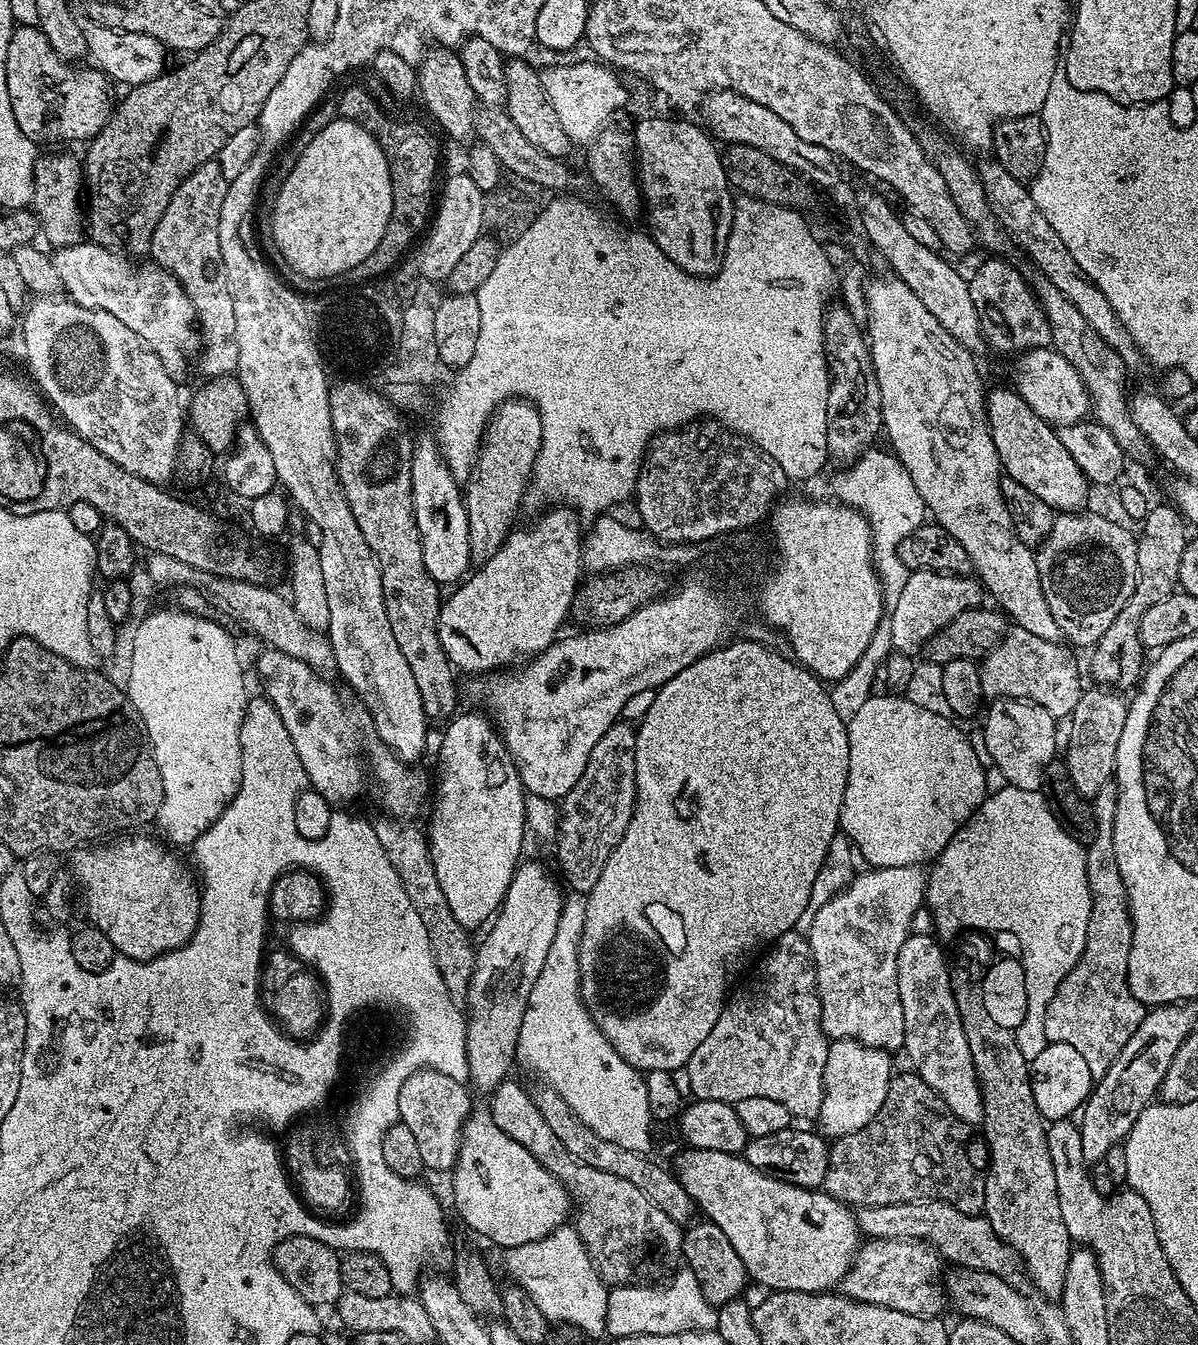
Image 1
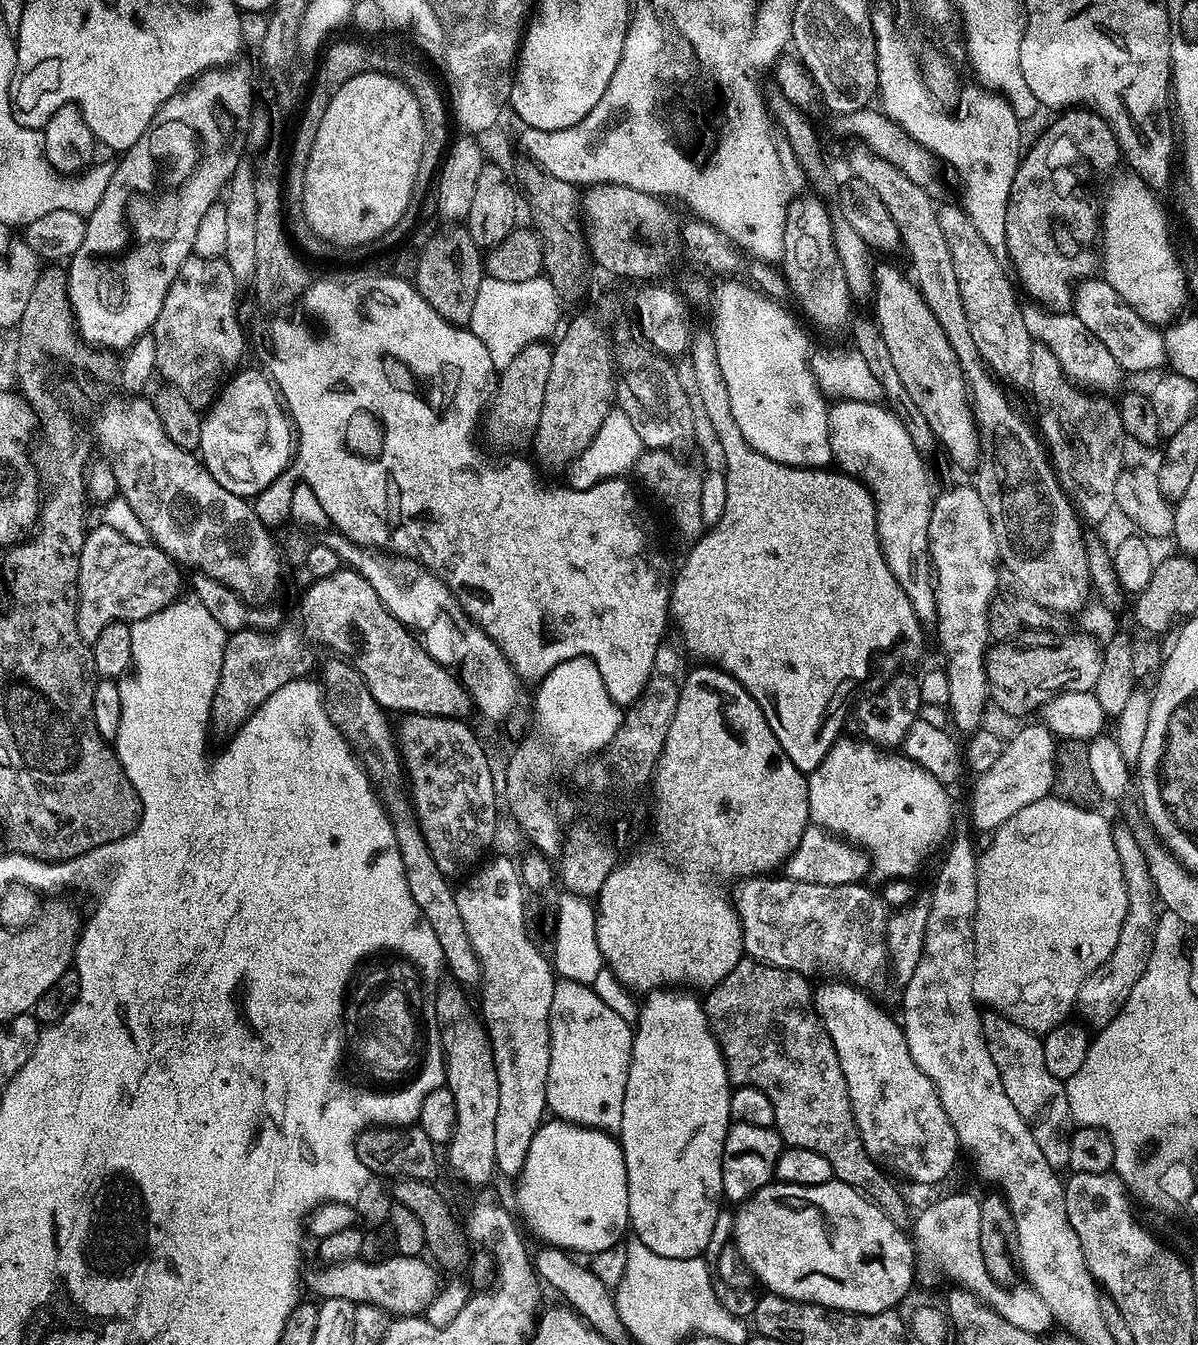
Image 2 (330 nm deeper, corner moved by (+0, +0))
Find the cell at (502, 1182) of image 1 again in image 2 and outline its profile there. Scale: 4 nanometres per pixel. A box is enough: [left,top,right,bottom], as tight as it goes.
[516,1118,630,1254]

